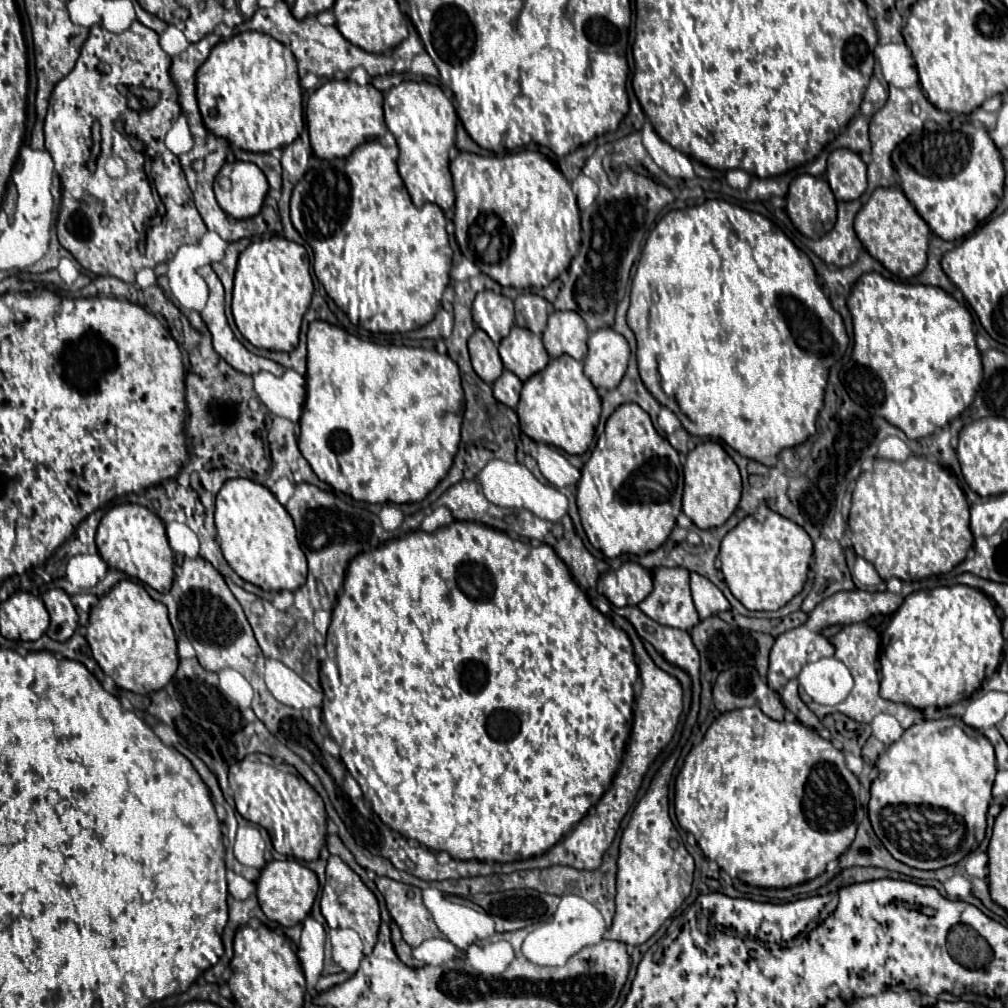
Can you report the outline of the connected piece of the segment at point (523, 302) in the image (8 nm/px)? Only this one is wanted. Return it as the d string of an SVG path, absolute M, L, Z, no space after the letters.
M521 293L515 299L515 323L541 335L547 325L547 301L535 293Z

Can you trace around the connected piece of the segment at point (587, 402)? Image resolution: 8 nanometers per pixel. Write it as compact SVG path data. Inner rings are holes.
M561 355L557 359L551 359L543 371L531 375L523 383L521 401L517 405L519 425L521 425L521 431L525 435L529 435L533 441L541 441L541 443L565 449L569 455L583 455L589 449L595 438L595 427L599 423L599 413L601 413L601 401L599 401L599 395L597 395L593 383L583 373L583 363L575 361L569 355Z

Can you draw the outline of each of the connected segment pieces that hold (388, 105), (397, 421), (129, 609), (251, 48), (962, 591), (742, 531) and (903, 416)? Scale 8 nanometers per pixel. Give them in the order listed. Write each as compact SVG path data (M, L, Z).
M403 81L385 95L385 121L399 145L399 175L417 207L435 203L443 211L455 203L453 181L449 173L449 149L455 145L457 113L445 93L427 81Z
M327 321L309 325L307 349L307 399L299 449L317 477L357 501L413 503L425 499L447 475L459 445L463 419L459 367L437 351L361 341Z
M129 579L115 583L107 595L99 597L97 605L91 609L87 641L93 651L95 661L103 669L103 673L109 675L121 689L141 693L141 695L153 693L153 691L163 689L177 671L177 663L179 663L177 643L175 643L173 627L167 617L167 607L163 607L163 603L155 601L139 583L133 583Z
M245 31L217 43L197 73L197 101L203 123L215 135L253 153L283 149L299 137L303 131L301 97L297 61L291 49L257 31Z
M969 585L913 591L905 597L903 605L891 615L883 637L889 637L889 641L879 657L881 697L911 705L915 709L947 707L959 703L959 697L973 695L981 687L981 681L997 671L1005 643L1001 635L1001 619L997 617L991 599Z
M757 507L757 511L745 517L735 529L731 529L721 541L721 573L725 577L731 593L749 609L749 611L777 611L787 601L791 601L805 585L809 561L813 555L811 537L793 521L769 511L767 507Z
M863 273L857 279L851 295L847 297L847 307L849 307L851 317L853 317L853 353L851 353L851 365L853 367L849 367L849 375L847 375L851 379L845 379L843 385L849 393L849 397L857 405L861 405L867 413L887 419L891 425L899 427L907 435L907 439L921 439L921 437L931 435L935 429L947 425L951 419L961 415L965 411L965 407L969 407L973 403L975 391L979 389L979 383L983 379L981 353L975 345L975 333L973 333L973 317L971 317L969 309L965 305L961 305L959 301L955 301L947 291L943 291L941 287L933 287L933 285L899 283L899 281L893 281L893 279L885 279L881 273Z

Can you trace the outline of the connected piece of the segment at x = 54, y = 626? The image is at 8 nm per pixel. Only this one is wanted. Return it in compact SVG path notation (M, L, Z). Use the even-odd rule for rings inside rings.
M49 589L41 599L51 615L47 635L55 641L67 641L77 629L77 611L71 597L63 589Z

